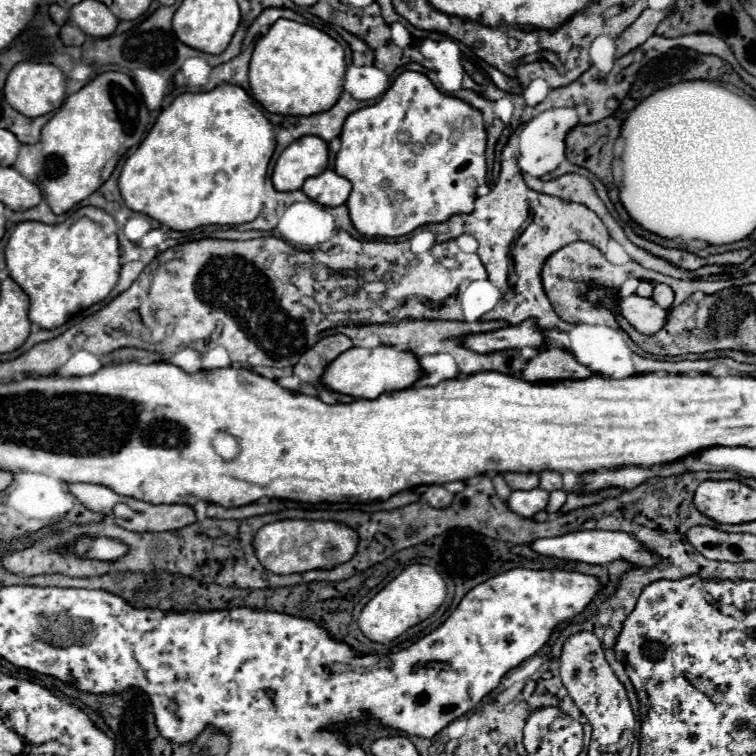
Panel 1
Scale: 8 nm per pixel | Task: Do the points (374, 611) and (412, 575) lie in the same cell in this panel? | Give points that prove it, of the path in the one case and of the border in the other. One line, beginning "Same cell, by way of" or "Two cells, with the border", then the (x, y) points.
Same cell, by way of (374, 604)

